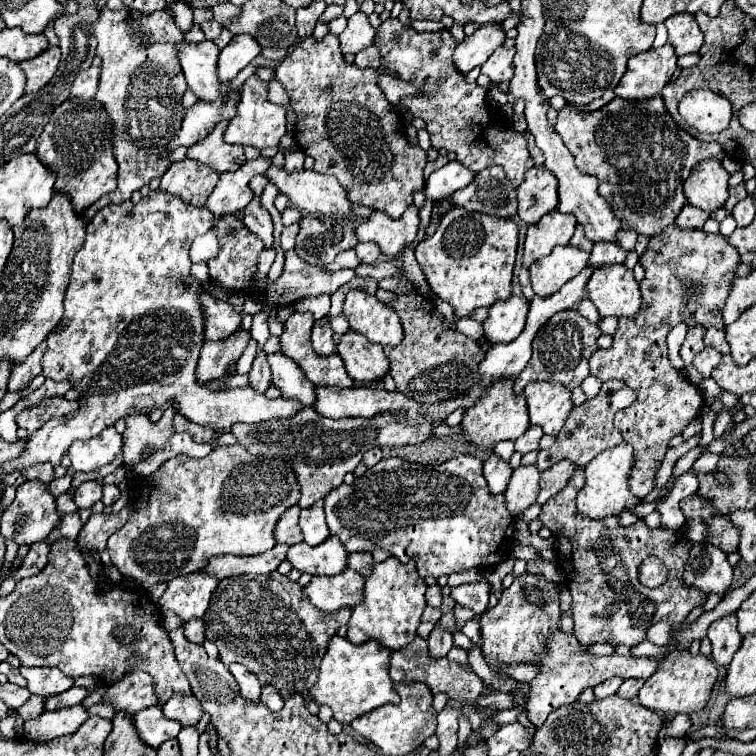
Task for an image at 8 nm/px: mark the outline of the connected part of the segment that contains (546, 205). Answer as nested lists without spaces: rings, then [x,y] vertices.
[[[532,166],[522,184],[516,190],[518,196],[518,216],[526,224],[534,224],[546,212],[558,206],[558,180],[544,166]]]

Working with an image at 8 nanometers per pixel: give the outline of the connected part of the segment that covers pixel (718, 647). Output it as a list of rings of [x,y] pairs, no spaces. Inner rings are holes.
[[[728,614],[708,628],[708,638],[712,642],[712,658],[720,666],[728,666],[732,662],[732,656],[742,644],[742,636],[736,628],[736,616]]]

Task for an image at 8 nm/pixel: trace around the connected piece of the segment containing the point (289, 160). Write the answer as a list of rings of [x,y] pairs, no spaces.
[[[302,150],[286,152],[286,154],[284,154],[284,168],[286,168],[286,172],[302,170],[302,168],[304,168],[304,158],[306,158],[306,154],[304,154]]]

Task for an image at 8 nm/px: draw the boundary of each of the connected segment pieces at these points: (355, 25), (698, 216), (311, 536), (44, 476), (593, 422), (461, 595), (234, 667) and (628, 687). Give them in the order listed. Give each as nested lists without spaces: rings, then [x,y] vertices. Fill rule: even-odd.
[[[356,12],[350,20],[348,20],[348,26],[346,30],[338,36],[340,38],[340,50],[346,54],[346,52],[352,52],[352,54],[358,54],[360,50],[368,48],[374,44],[374,28],[370,26],[366,14],[362,12]]]
[[[686,204],[682,208],[682,212],[678,214],[678,220],[676,220],[676,226],[680,230],[700,230],[704,226],[704,222],[708,220],[708,212],[702,212],[690,204]]]
[[[324,498],[316,500],[310,508],[302,508],[300,528],[304,534],[304,542],[308,542],[310,546],[318,546],[318,544],[322,544],[322,540],[326,540],[330,536],[326,518],[324,518]]]
[[[36,464],[34,468],[28,468],[24,474],[28,478],[38,478],[38,480],[42,480],[46,484],[54,480],[54,468],[50,464]]]
[[[606,380],[596,398],[586,400],[582,406],[576,406],[574,412],[570,412],[570,420],[566,420],[566,428],[562,428],[562,432],[556,436],[556,442],[548,450],[538,450],[538,462],[536,462],[538,470],[544,472],[564,458],[584,468],[602,450],[620,444],[623,437],[612,424],[612,418],[618,410],[630,406],[634,400],[636,400],[636,392],[630,390],[622,380]]]
[[[482,578],[480,582],[472,582],[472,584],[462,584],[452,588],[450,596],[456,600],[456,604],[470,608],[476,616],[480,616],[486,608],[488,608],[488,596],[490,596],[490,582],[486,578]]]
[[[230,664],[228,670],[230,670],[230,674],[236,678],[236,682],[238,682],[238,686],[240,686],[240,694],[242,694],[246,700],[258,702],[258,700],[260,700],[260,690],[262,690],[258,678],[256,678],[246,666],[242,666],[242,664]]]
[[[624,680],[624,684],[618,690],[618,696],[622,696],[622,698],[634,698],[642,686],[644,686],[642,680]]]

